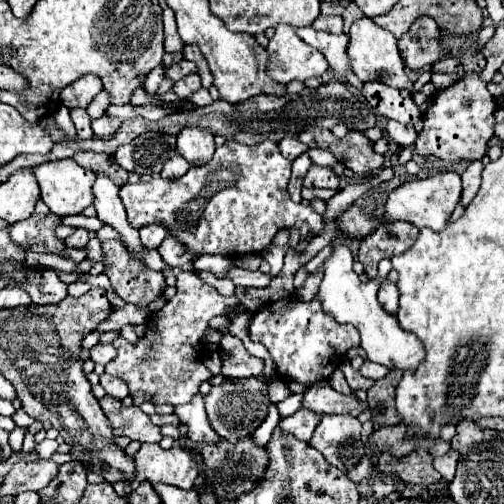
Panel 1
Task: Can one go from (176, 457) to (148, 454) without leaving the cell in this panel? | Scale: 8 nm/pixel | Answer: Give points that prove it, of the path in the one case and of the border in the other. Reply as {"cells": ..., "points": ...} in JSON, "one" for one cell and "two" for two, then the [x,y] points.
{"cells":"one","points":[[162,458]]}

